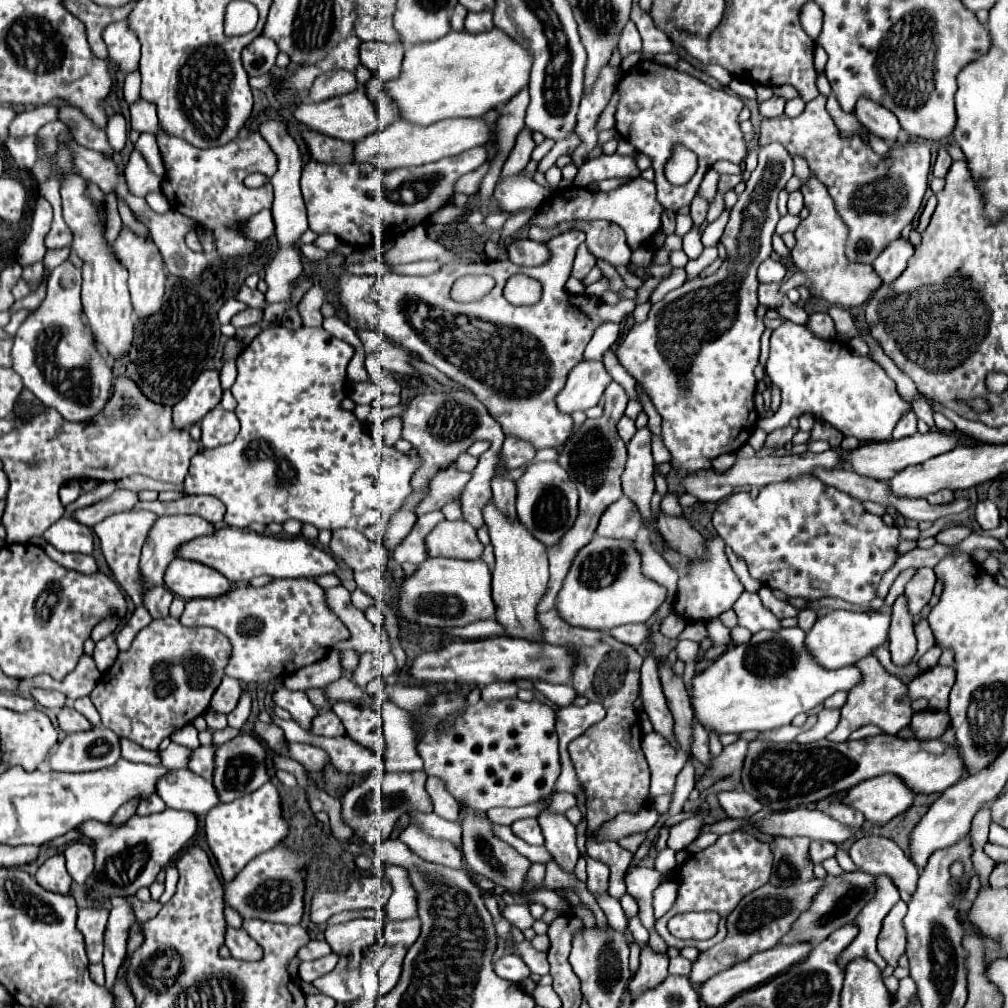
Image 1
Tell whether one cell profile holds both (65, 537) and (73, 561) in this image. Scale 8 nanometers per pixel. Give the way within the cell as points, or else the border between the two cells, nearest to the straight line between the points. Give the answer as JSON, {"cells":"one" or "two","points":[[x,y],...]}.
{"cells":"two","points":[[47,543],[50,543],[52,546],[54,546],[54,548],[56,548],[56,550],[61,550],[62,552],[79,552],[82,554],[92,555]]}

